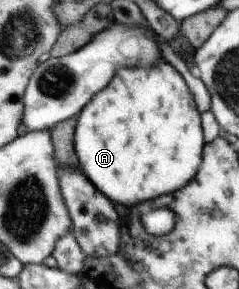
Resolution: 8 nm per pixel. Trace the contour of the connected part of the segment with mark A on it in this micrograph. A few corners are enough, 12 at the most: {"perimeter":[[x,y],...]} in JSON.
{"perimeter":[[164,58],[82,108],[79,168],[115,206],[184,188],[201,114]]}

